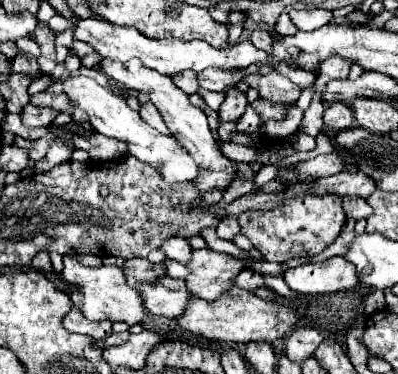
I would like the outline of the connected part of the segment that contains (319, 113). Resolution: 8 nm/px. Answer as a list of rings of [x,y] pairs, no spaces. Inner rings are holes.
[[[317,95],[313,97],[311,101],[311,107],[305,111],[303,115],[303,121],[299,125],[299,129],[311,137],[317,137],[321,127],[323,127],[323,103],[317,103]]]

